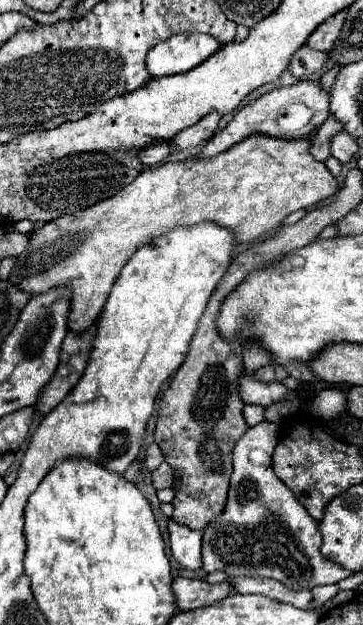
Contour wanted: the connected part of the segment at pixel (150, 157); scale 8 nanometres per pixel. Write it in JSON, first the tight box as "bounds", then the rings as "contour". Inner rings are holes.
{"bounds":[139,142,171,168],"contour":[[[163,142],[163,144],[159,144],[159,146],[155,146],[155,148],[147,148],[147,150],[143,150],[141,154],[139,154],[139,162],[147,168],[147,166],[153,166],[153,164],[159,164],[163,158],[167,158],[171,152],[169,152],[169,148],[167,148],[167,144]]]}

